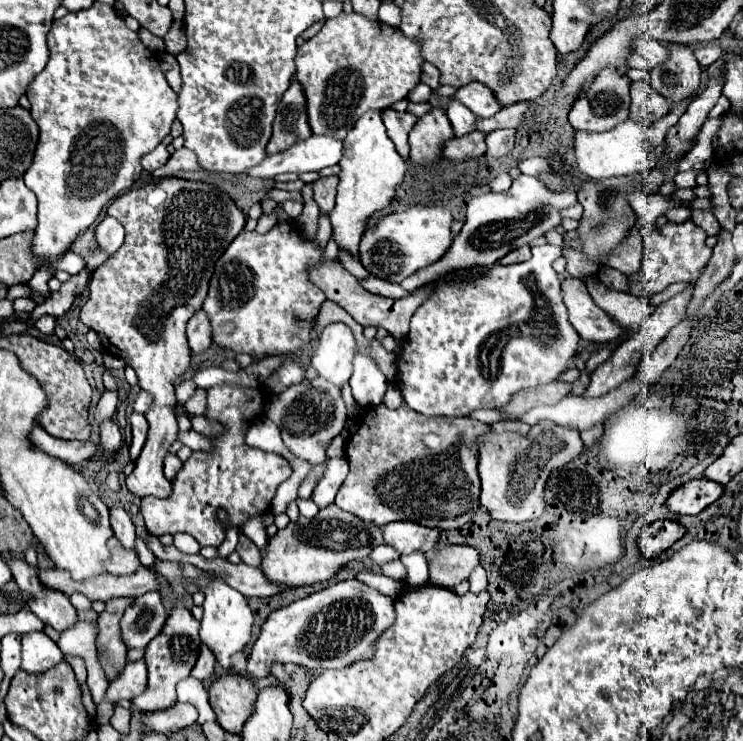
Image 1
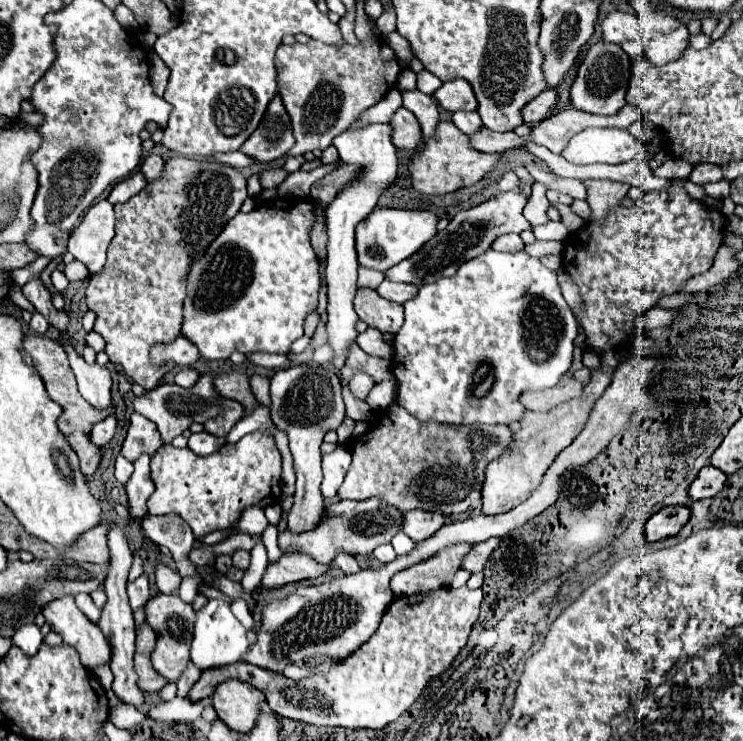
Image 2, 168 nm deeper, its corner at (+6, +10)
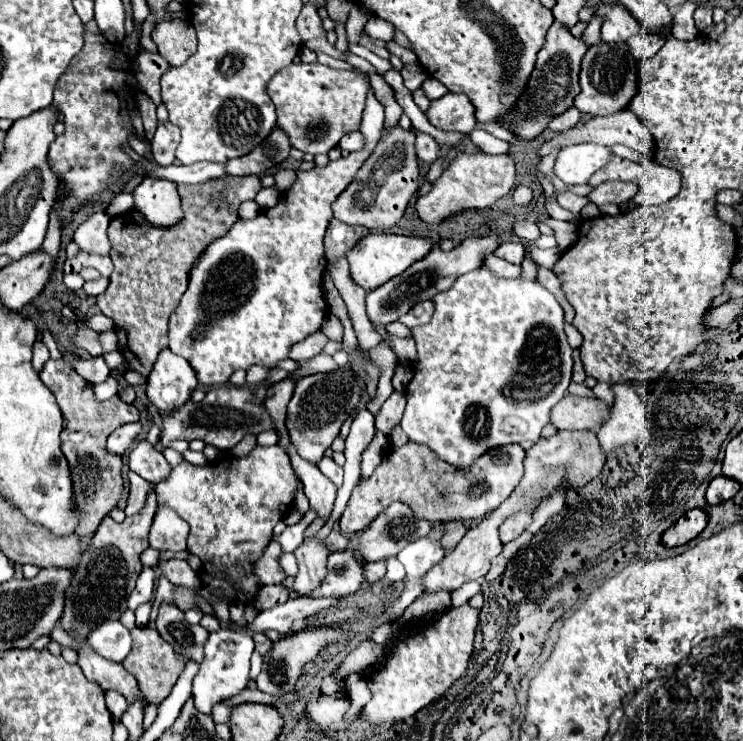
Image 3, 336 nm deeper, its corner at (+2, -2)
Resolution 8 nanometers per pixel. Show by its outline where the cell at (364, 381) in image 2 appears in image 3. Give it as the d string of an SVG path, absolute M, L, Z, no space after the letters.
M363 408L357 412L353 424L351 424L351 432L345 440L345 482L343 486L337 490L337 500L335 500L335 508L331 512L331 516L327 523L320 529L317 533L319 541L326 547L328 554L333 553L334 551L331 548L328 548L327 536L332 530L335 522L337 522L343 510L345 510L345 504L349 502L349 492L353 492L357 480L359 480L359 462L361 462L361 454L363 450L369 446L369 442L373 440L375 436L375 416Z

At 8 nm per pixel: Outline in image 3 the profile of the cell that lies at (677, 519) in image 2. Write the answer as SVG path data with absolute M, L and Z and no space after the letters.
M697 508L687 512L685 516L681 516L681 520L677 520L677 524L673 524L665 534L663 534L663 544L673 548L673 546L681 546L691 542L695 536L699 536L703 532L703 528L707 526L707 512Z

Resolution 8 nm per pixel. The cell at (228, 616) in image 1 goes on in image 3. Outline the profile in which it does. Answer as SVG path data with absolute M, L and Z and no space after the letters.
M217 630L211 632L205 644L205 658L201 662L199 674L193 680L193 702L203 714L211 714L213 706L239 694L249 680L249 658L253 654L253 638L247 632Z

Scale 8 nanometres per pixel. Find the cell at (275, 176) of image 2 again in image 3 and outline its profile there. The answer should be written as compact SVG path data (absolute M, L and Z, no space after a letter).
M279 170L279 172L275 174L275 182L277 182L277 188L279 188L281 192L289 190L289 186L295 182L295 178L297 178L295 170Z

